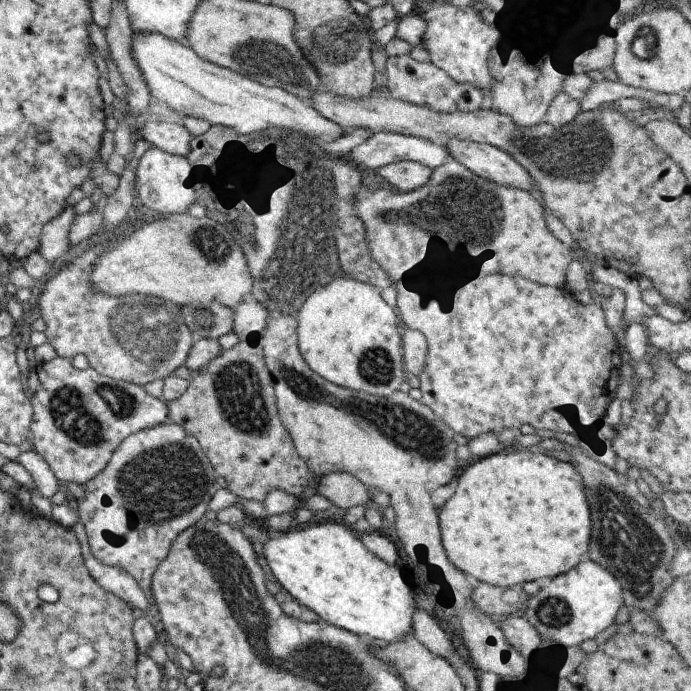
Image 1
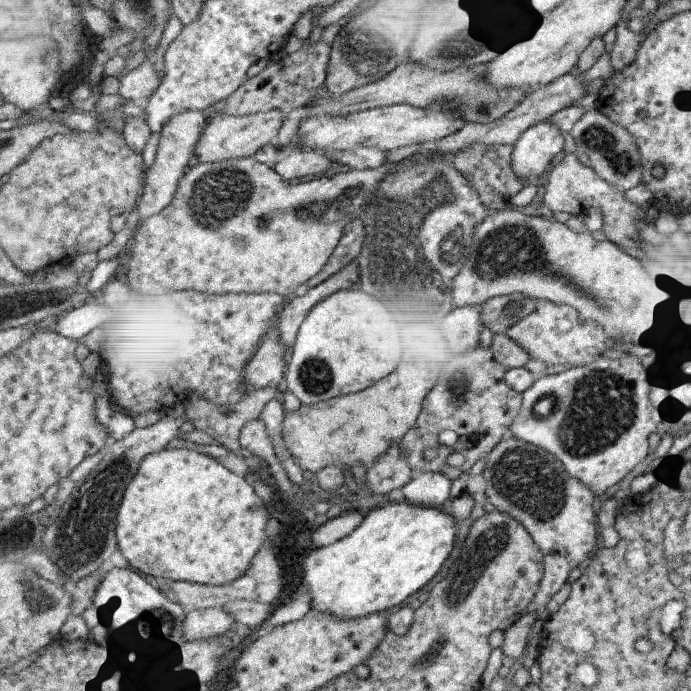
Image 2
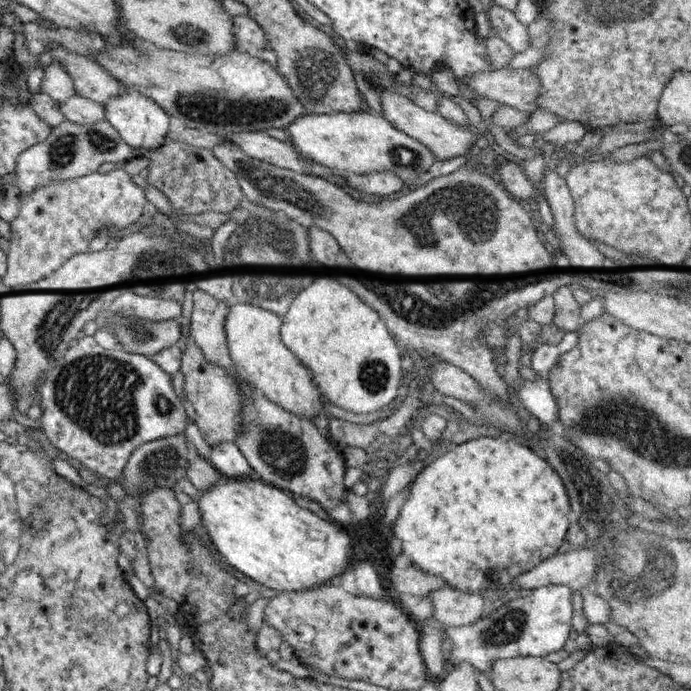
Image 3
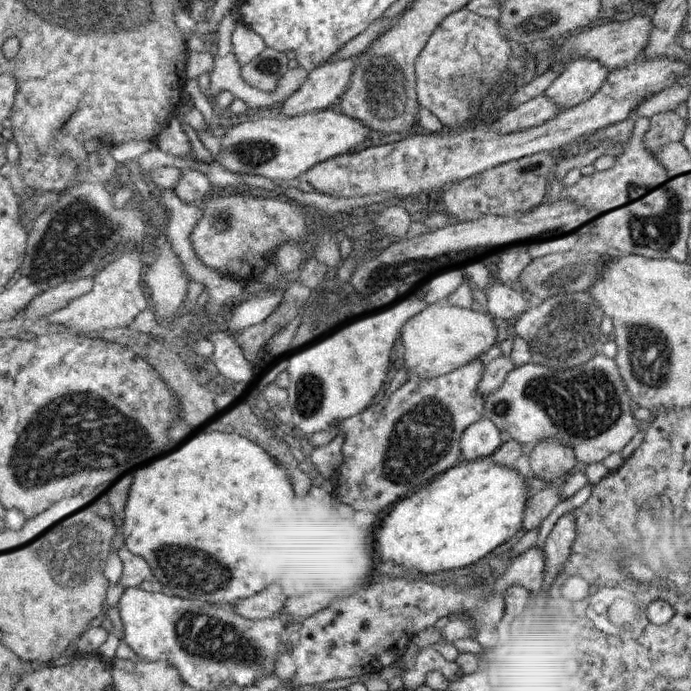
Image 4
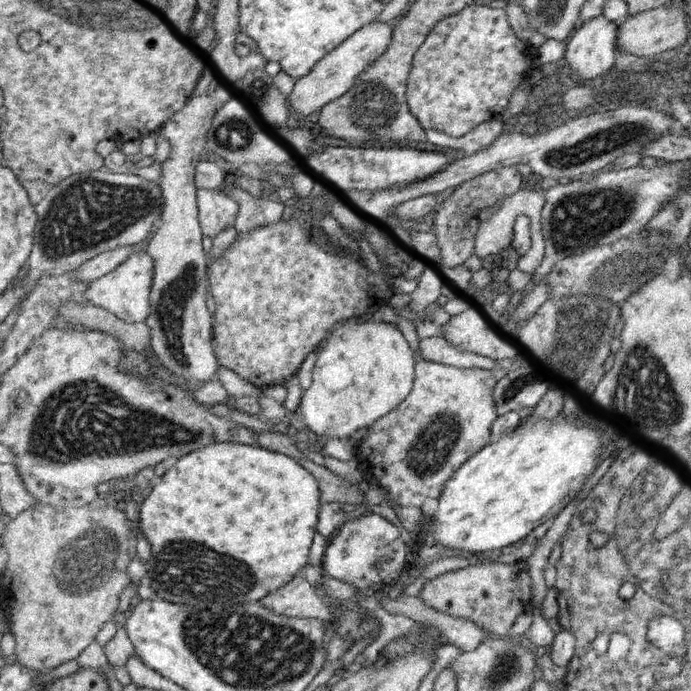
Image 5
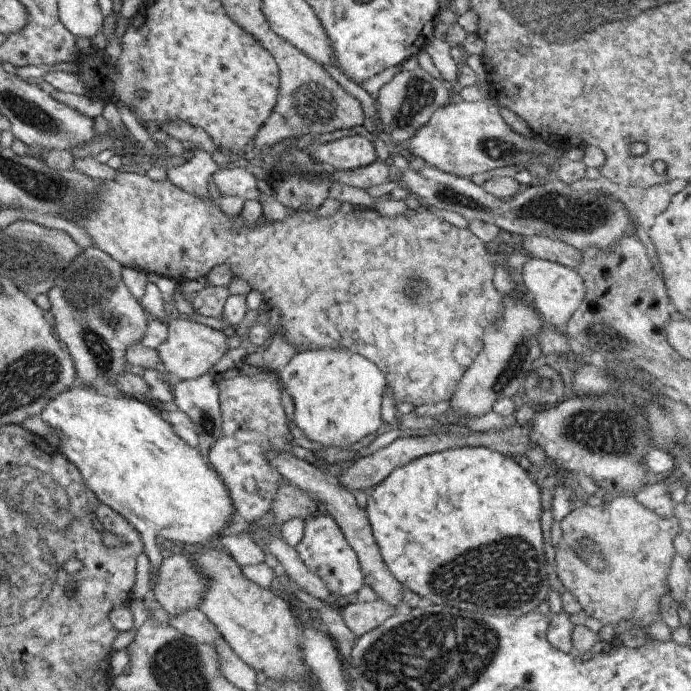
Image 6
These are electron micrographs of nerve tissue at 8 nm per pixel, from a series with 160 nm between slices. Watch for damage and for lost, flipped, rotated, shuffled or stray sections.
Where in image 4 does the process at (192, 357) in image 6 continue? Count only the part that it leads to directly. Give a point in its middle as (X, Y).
(443, 337)

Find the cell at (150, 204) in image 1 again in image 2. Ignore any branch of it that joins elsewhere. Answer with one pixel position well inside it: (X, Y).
(532, 154)

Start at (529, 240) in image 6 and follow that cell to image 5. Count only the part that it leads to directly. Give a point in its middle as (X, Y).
(105, 264)

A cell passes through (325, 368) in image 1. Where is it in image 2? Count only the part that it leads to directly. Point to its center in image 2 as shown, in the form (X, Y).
(349, 342)

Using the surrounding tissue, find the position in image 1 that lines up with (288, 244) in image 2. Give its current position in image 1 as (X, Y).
(402, 244)

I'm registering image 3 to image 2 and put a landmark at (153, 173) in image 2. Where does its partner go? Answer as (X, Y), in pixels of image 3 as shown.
(538, 187)

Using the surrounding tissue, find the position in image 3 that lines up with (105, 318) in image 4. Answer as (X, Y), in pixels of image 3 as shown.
(588, 298)

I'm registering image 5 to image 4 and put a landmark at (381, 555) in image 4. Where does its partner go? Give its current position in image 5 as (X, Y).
(389, 554)

